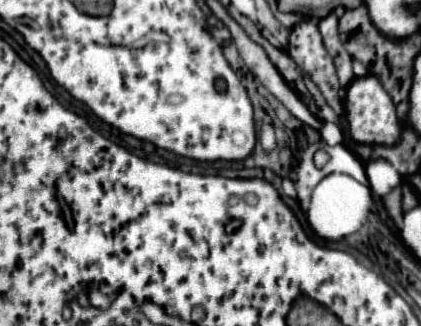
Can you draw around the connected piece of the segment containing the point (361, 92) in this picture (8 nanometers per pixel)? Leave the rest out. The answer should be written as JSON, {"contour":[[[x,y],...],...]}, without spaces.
{"contour":[[[372,74],[364,78],[354,78],[346,92],[346,114],[350,124],[350,134],[360,144],[384,144],[394,146],[400,140],[400,122],[396,116],[394,102],[390,94],[382,88],[380,80]]]}

